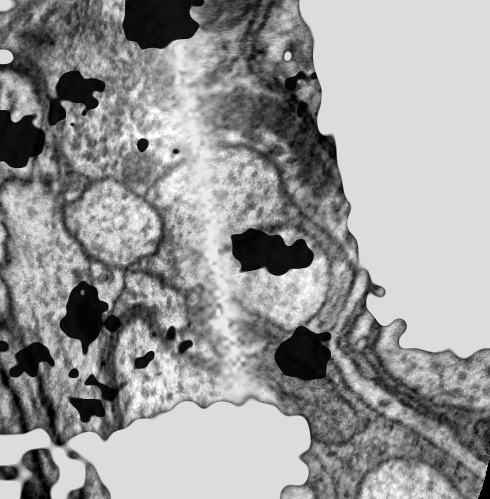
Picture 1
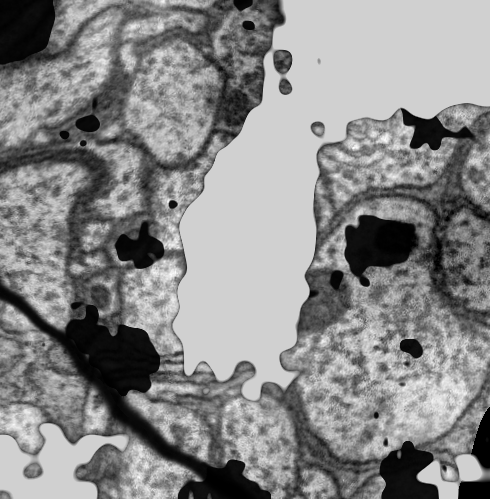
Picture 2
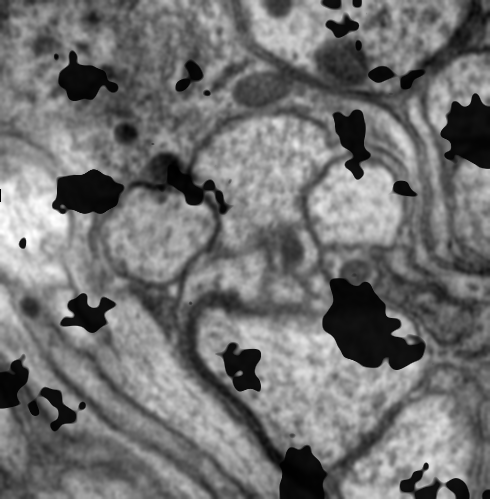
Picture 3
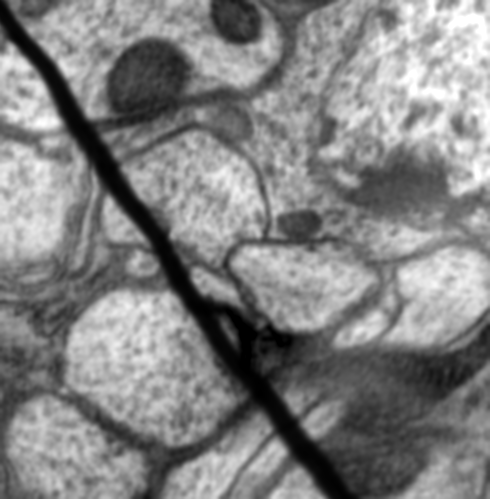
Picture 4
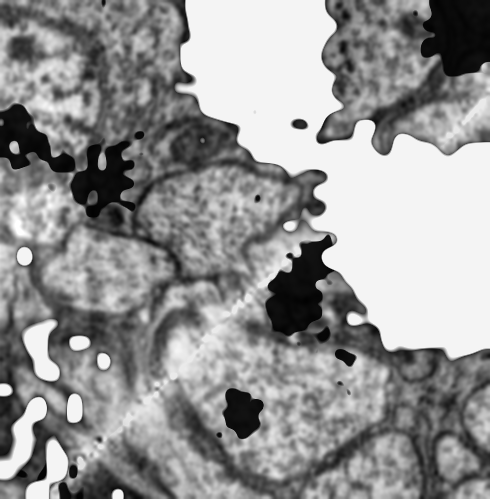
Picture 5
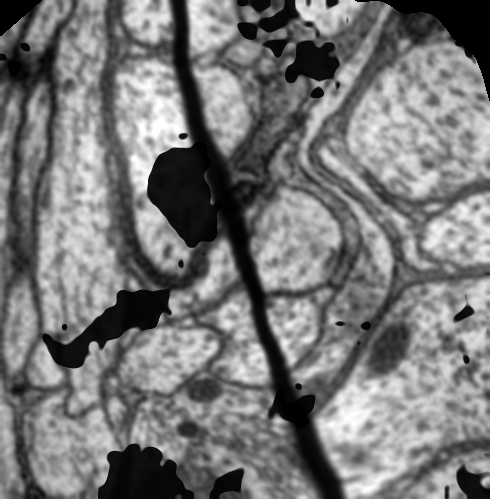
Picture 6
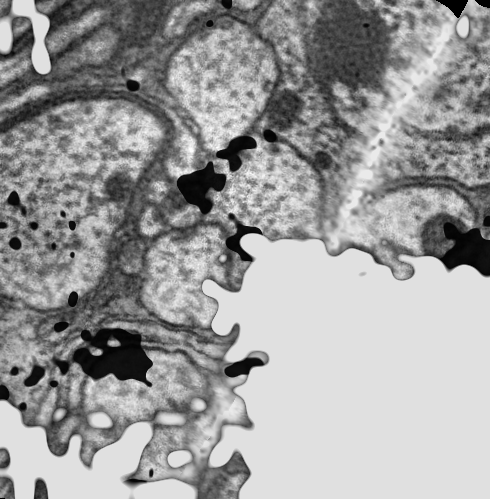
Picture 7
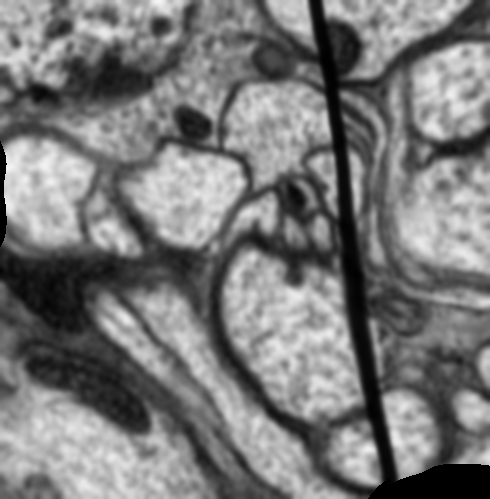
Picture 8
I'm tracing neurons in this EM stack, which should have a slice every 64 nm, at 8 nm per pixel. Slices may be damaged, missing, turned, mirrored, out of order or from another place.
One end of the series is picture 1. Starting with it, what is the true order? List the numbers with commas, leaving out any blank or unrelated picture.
1, 6, 3, 2, 5, 8, 4, 7

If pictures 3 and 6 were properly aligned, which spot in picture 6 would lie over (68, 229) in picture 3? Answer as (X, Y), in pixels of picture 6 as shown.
(96, 407)

